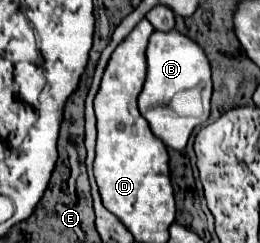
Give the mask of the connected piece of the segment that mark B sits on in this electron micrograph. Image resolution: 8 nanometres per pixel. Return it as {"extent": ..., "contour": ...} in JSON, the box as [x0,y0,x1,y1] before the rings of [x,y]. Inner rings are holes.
{"extent":[139,30,213,150],"contour":[[[171,30],[165,34],[153,32],[149,38],[149,46],[147,46],[147,80],[145,80],[143,92],[139,94],[139,110],[141,110],[143,118],[149,122],[153,134],[159,140],[163,140],[167,148],[185,150],[193,128],[203,124],[209,118],[211,94],[213,94],[211,66],[209,66],[209,60],[205,56],[203,48],[195,40],[189,40],[189,36],[181,34],[179,30]],[[195,86],[201,88],[205,112],[201,118],[183,118],[171,108],[171,98],[177,92],[195,88]]]}

